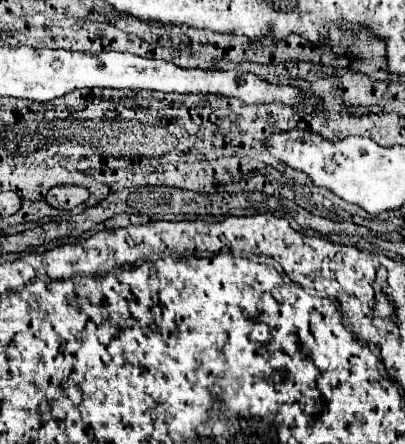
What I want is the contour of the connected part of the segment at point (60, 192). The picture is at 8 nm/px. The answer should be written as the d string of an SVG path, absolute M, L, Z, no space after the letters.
M61 185L50 188L50 192L46 194L46 202L54 208L64 208L70 210L74 206L78 206L80 202L84 202L88 198L88 190L82 186Z

